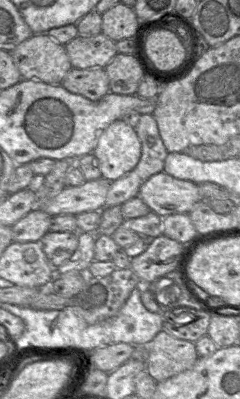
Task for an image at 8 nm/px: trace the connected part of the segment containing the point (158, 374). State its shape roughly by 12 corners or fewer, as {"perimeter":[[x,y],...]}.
{"perimeter":[[160,331],[146,347],[158,383],[198,360],[195,342]]}

